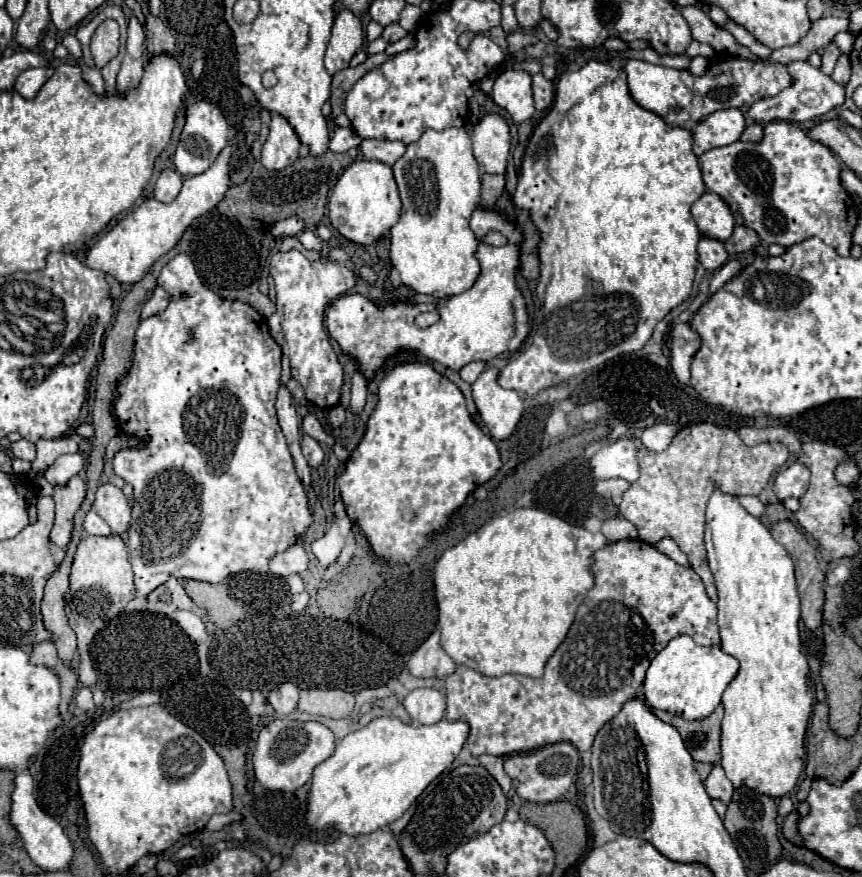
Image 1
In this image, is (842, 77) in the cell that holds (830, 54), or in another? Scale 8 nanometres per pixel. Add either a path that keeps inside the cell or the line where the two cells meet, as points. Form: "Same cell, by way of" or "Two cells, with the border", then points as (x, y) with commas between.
Two cells, with the border (834, 76), (835, 65), (837, 64), (838, 58), (843, 53)

